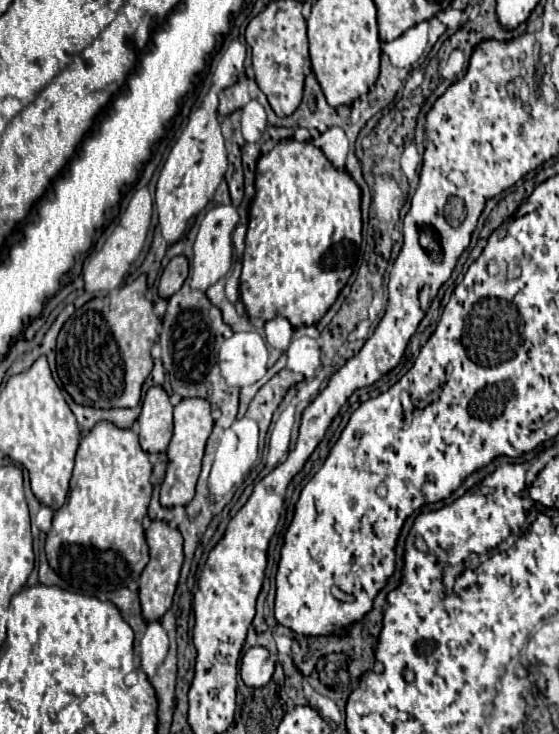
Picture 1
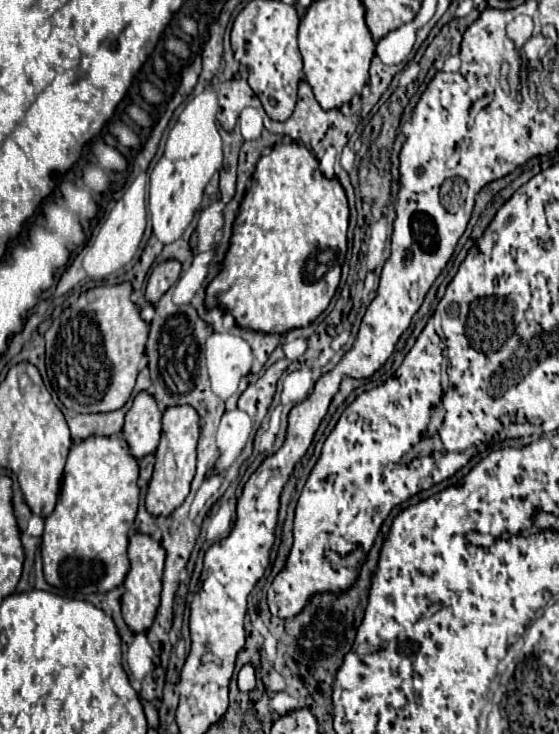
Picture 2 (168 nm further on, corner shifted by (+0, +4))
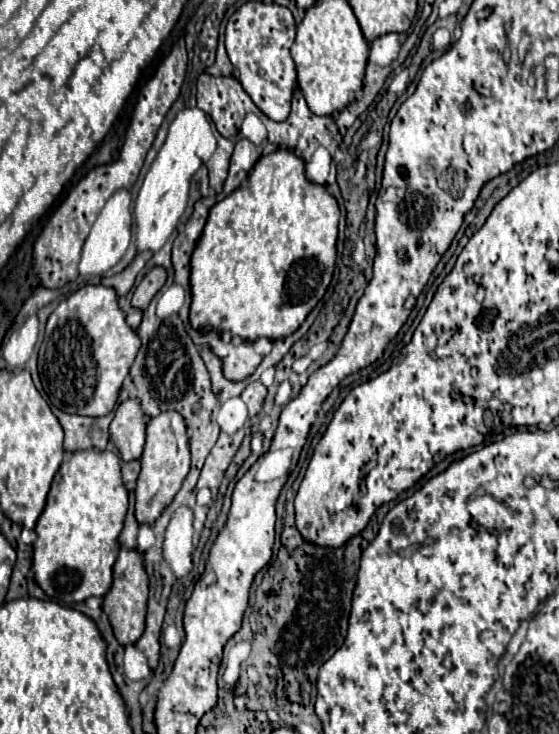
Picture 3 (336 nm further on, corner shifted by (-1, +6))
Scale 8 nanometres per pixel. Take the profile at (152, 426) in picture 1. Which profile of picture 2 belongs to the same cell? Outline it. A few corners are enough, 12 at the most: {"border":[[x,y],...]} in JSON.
{"border":[[139,392],[123,426],[137,460],[157,450],[163,412]]}

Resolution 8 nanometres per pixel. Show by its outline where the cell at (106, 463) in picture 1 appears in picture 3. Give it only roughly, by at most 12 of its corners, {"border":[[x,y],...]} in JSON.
{"border":[[116,452],[62,462],[34,526],[36,584],[104,596],[128,510]]}

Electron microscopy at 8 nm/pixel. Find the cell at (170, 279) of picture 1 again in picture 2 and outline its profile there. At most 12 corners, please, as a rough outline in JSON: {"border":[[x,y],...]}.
{"border":[[177,260],[153,268],[145,298],[155,304],[179,280]]}

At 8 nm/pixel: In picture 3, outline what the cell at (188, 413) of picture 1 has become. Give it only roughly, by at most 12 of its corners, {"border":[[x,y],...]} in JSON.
{"border":[[178,412],[146,426],[134,490],[138,524],[154,524],[190,468]]}

